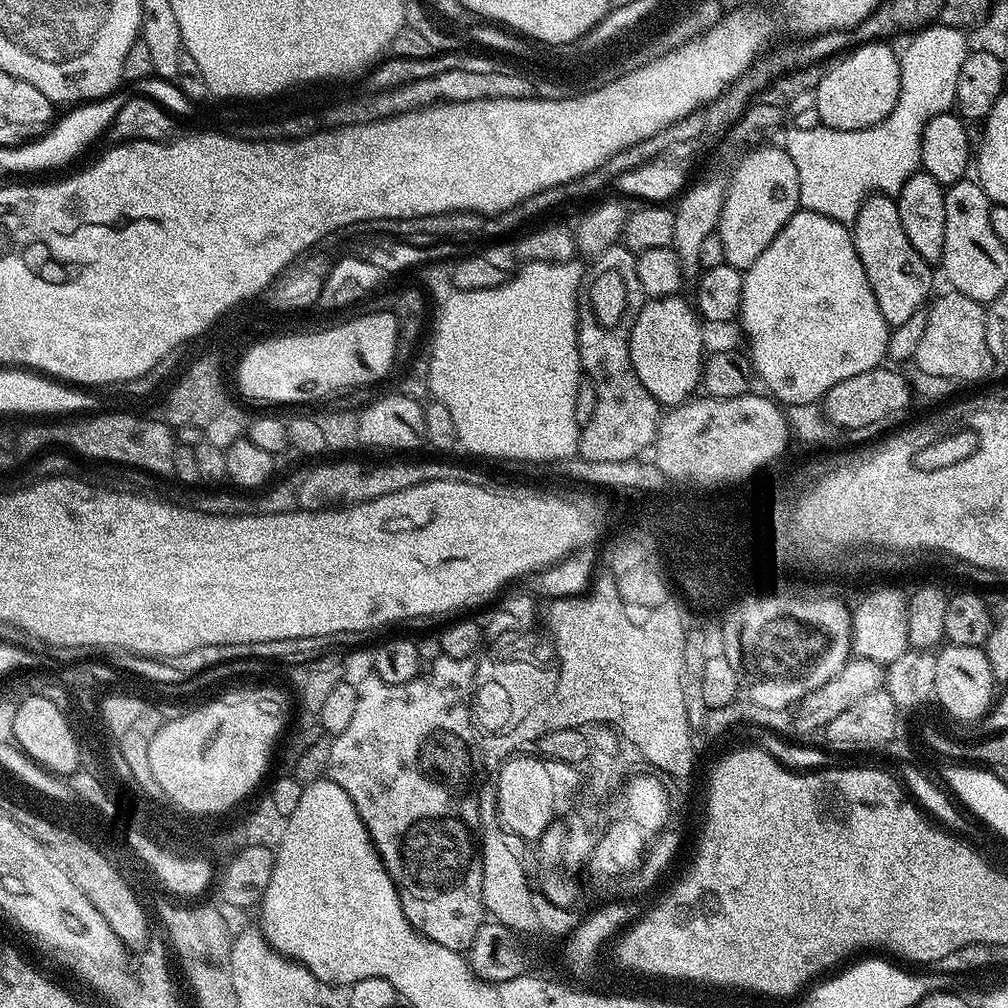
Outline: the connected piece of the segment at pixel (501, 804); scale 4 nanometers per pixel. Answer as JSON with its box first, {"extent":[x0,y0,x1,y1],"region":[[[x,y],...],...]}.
{"extent":[496,754,558,841],"region":[[[524,754],[513,755],[499,765],[501,768],[498,774],[496,798],[498,812],[503,822],[501,825],[510,834],[512,832],[525,841],[534,834],[544,832],[546,822],[554,815],[558,793],[554,788],[554,778],[549,765],[535,755],[520,755]]]}

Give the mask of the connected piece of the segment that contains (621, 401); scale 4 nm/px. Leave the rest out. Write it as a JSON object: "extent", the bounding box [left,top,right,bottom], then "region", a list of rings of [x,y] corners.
{"extent":[576,242,661,462],"region":[[[617,242],[591,261],[580,281],[580,295],[576,298],[576,333],[583,375],[592,381],[592,389],[598,394],[598,406],[594,406],[594,418],[583,424],[580,430],[579,455],[590,462],[622,462],[635,460],[644,451],[653,447],[656,427],[660,425],[661,405],[638,382],[634,366],[630,362],[630,330],[638,318],[640,308],[646,303],[644,291],[640,288],[636,273],[637,253]]]}

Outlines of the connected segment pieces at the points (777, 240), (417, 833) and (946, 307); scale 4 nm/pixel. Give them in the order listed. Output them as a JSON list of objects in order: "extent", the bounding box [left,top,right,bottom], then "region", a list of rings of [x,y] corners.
[{"extent":[738,210,890,405],"region":[[[797,210],[790,218],[790,222],[786,222],[786,226],[782,226],[782,230],[774,238],[774,242],[770,242],[770,246],[766,246],[766,250],[762,250],[762,254],[758,254],[756,261],[746,269],[743,278],[738,324],[744,327],[744,336],[748,339],[746,355],[752,361],[753,373],[769,388],[765,389],[781,405],[816,404],[830,390],[830,386],[838,386],[838,382],[842,382],[846,378],[854,378],[854,374],[862,374],[871,368],[879,368],[885,363],[888,355],[890,325],[882,316],[882,310],[878,310],[878,302],[874,299],[874,290],[870,290],[870,282],[866,282],[866,270],[862,270],[858,250],[854,250],[851,231],[834,218]]]},{"extent":[326,655,486,953],"region":[[[442,655],[433,662],[427,673],[429,676],[421,674],[410,682],[391,684],[382,682],[382,678],[378,678],[375,674],[368,674],[364,681],[356,684],[358,702],[354,706],[350,726],[346,726],[346,730],[335,733],[330,746],[330,758],[326,771],[327,779],[342,786],[350,802],[354,802],[368,831],[367,836],[372,839],[372,847],[380,856],[384,869],[390,874],[396,887],[396,893],[400,895],[402,910],[413,928],[426,938],[458,953],[463,953],[470,948],[475,932],[486,920],[486,909],[482,898],[482,848],[478,843],[478,836],[476,840],[476,831],[480,828],[480,796],[476,793],[476,779],[480,776],[480,764],[476,761],[478,732],[474,727],[473,709],[464,712],[464,688],[460,688],[460,684],[468,684],[468,672],[476,672],[476,664],[471,659],[455,660]]]},{"extent":[914,291,994,382],"region":[[[947,291],[940,297],[937,295],[927,305],[926,330],[922,333],[922,342],[918,342],[914,357],[915,367],[926,374],[961,382],[980,380],[983,376],[990,375],[992,368],[994,369],[990,346],[986,346],[985,305],[974,298],[966,298],[966,294],[961,292]]]}]

